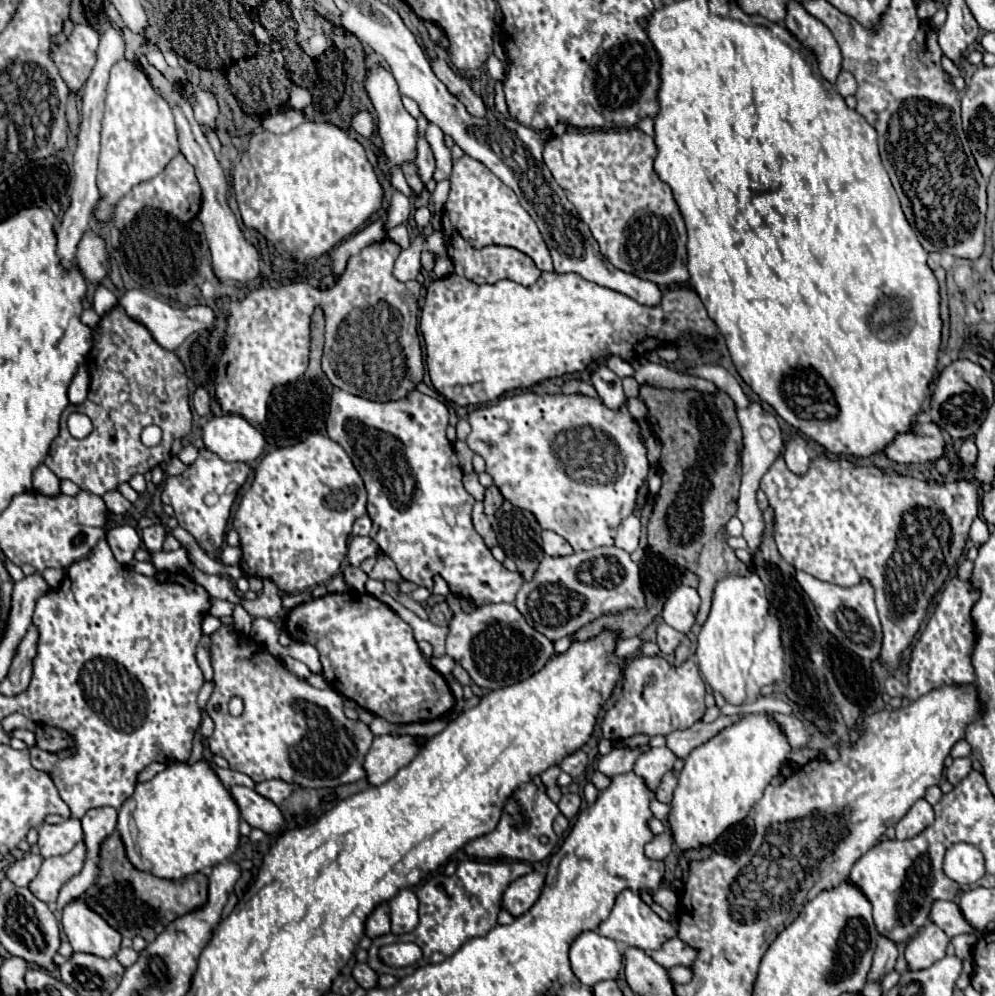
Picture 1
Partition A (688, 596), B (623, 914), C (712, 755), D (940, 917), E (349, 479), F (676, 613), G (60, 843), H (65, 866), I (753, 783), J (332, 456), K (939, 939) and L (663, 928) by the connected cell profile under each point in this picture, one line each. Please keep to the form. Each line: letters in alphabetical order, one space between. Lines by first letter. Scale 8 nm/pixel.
A F
B L
C I
D
E J
G
H
K

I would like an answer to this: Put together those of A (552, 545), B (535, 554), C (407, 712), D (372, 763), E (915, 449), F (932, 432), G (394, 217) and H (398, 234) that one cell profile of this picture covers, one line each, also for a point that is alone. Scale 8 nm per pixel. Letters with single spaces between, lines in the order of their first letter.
A
B
C
D
E F
G
H

